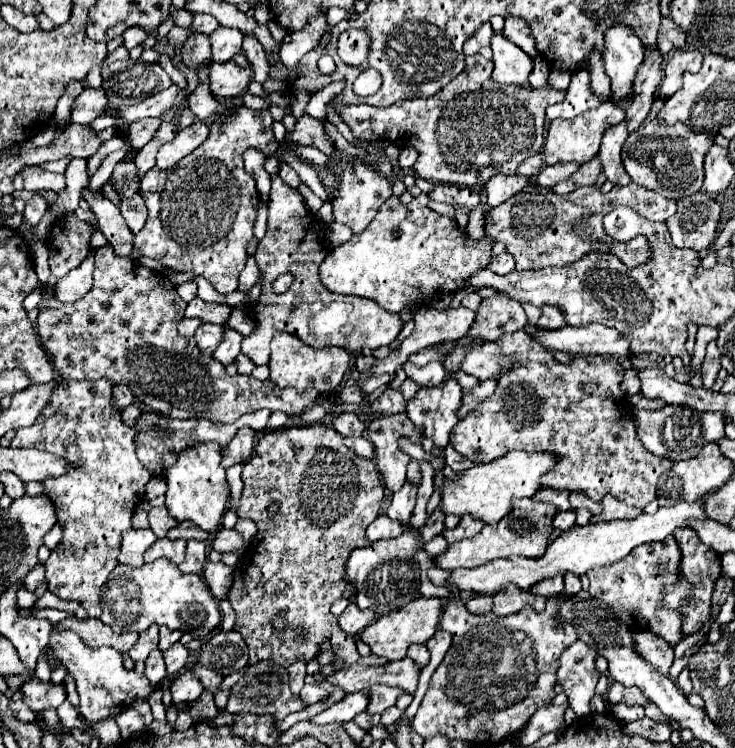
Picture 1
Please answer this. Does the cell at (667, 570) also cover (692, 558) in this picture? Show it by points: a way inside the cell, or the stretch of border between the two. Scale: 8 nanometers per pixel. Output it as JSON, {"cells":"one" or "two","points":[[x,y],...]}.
{"cells":"two","points":[[675,538],[679,543],[679,548],[681,548],[680,571],[682,578],[680,582],[666,589],[663,600],[667,608],[674,609]]}

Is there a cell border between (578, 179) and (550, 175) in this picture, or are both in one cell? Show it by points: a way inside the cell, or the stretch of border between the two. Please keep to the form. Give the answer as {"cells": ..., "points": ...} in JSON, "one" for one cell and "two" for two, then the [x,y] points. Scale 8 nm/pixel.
{"cells":"two","points":[[552,189],[556,185],[559,185],[561,182],[568,180],[577,171],[578,165]]}

